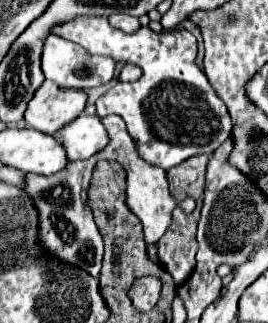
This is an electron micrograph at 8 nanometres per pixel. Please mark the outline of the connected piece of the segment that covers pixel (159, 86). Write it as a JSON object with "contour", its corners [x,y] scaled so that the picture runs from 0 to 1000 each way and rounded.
{"contour":[[[295,50],[205,80],[198,105],[302,136],[332,167],[407,173],[429,192],[504,198],[534,217],[519,248],[407,272],[369,297],[354,328],[369,365],[437,353],[466,372],[519,489],[563,514],[631,526],[713,483],[802,471],[817,446],[862,421],[854,347],[787,272],[772,235],[728,198],[735,124],[713,99],[660,87],[571,99],[556,80],[534,80],[496,105],[466,105],[429,93],[399,56]]]}

